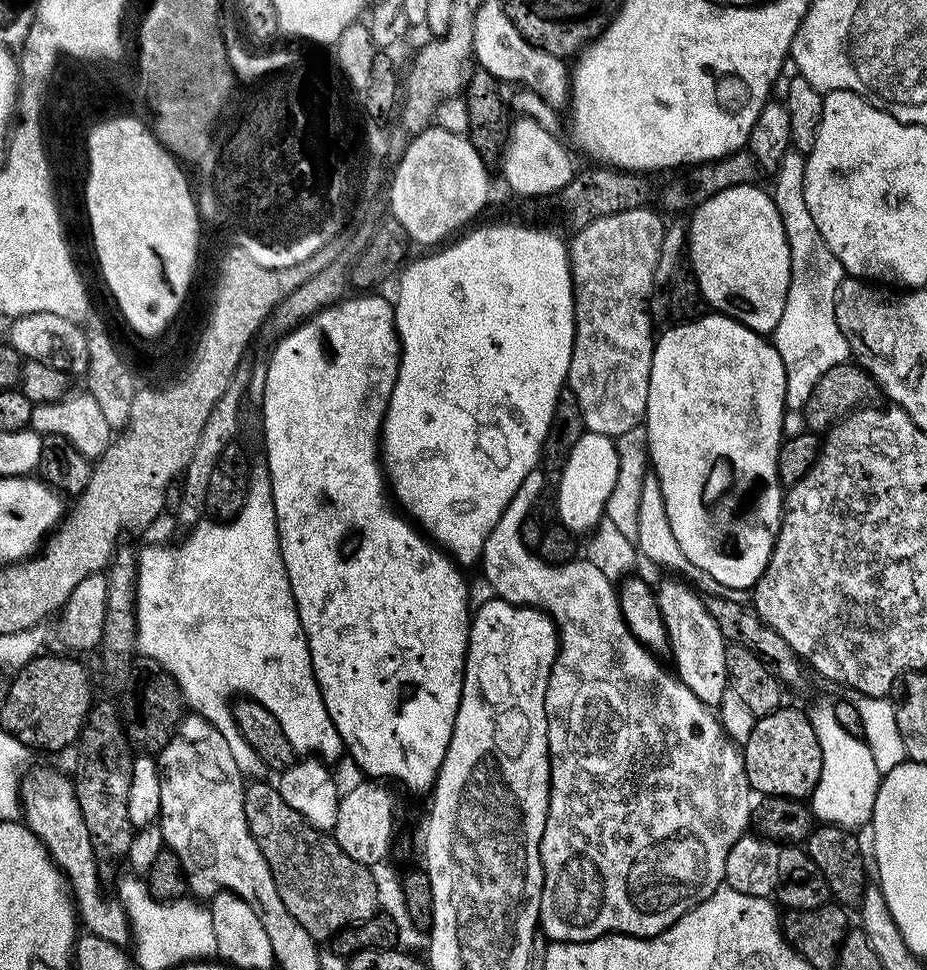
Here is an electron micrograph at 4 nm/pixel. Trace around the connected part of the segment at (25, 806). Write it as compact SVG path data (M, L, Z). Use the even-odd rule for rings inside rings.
M60 776L46 778L43 782L25 781L21 785L21 809L23 823L46 845L57 868L64 873L81 925L85 925L93 936L106 938L120 947L127 945L131 941L128 916L120 906L109 910L102 896L93 844L75 796L73 781Z

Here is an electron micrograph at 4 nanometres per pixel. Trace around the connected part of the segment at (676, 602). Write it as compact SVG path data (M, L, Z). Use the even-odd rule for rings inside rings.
M672 578L676 580L664 580L659 588L655 589L656 605L663 618L665 628L668 634L670 655L672 654L676 664L676 674L681 683L687 683L693 693L699 697L711 696L716 686L713 682L725 685L727 683L727 668L725 667L725 658L727 656L727 643L723 634L718 628L714 618L707 611L706 603L702 596L698 596L688 585L684 584L683 579Z

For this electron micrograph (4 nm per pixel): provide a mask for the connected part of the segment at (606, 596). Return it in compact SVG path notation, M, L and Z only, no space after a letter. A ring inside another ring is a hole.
M541 467L526 474L522 486L507 504L502 518L484 544L480 567L497 597L514 606L536 607L551 617L559 631L559 659L576 661L577 654L584 654L584 670L556 670L554 678L549 678L552 684L548 690L548 704L543 704L548 708L556 708L556 704L564 704L564 708L568 708L568 704L572 704L572 708L576 708L576 696L580 696L584 688L596 696L596 688L604 684L604 672L608 672L608 668L616 668L616 664L612 664L612 652L616 652L619 593L613 581L587 558L554 566L528 550L522 536L522 526L545 482Z

